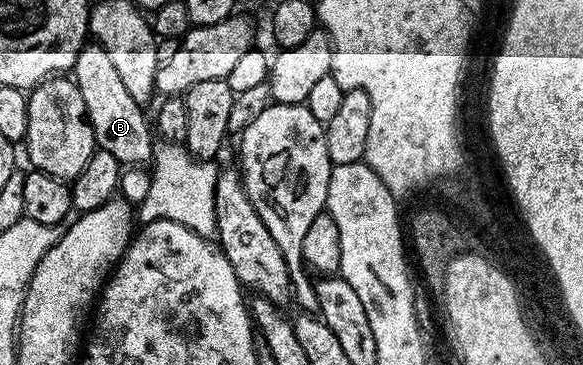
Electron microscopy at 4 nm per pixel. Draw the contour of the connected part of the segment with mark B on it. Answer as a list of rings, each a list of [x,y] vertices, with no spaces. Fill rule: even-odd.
[[[87,43],[76,55],[72,79],[78,84],[80,95],[84,95],[86,116],[93,127],[95,146],[109,151],[123,165],[139,166],[149,164],[154,155],[154,133],[145,117],[143,106],[138,105],[120,79],[111,56],[97,43]]]

